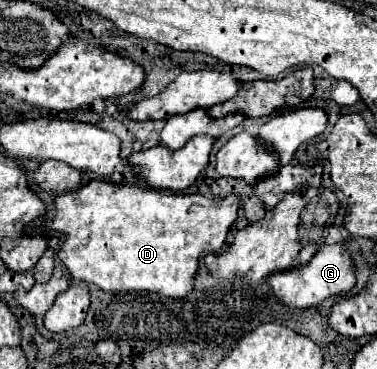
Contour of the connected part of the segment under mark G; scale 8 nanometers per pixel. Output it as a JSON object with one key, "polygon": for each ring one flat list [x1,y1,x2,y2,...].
{"polygon":[[339,244,323,246,313,256,313,260,307,262,305,266,297,266,295,270,287,270,287,272,269,276,269,286,279,304,291,306,291,308,301,308,301,310,313,308,331,296,349,292,355,286,353,262,351,262,351,256,343,250,343,246,339,246]]}

